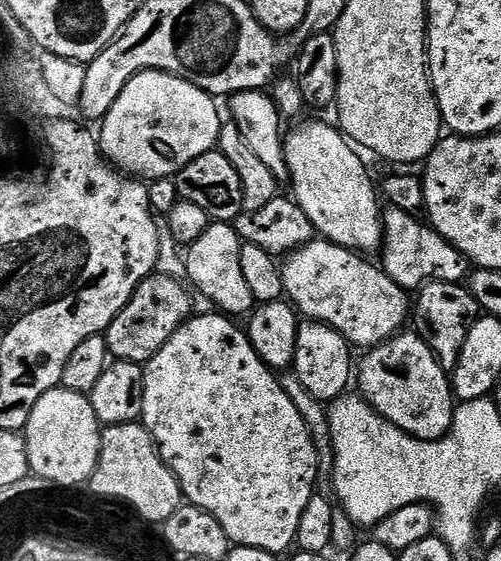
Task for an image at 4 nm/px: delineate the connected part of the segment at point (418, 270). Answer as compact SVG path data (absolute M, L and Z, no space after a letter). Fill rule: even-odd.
M401 206L385 207L381 269L407 292L417 291L428 282L461 283L468 274L468 263L462 253L452 243L446 242L444 236L440 236L433 226L425 221L417 222L418 220L415 215L404 212Z

